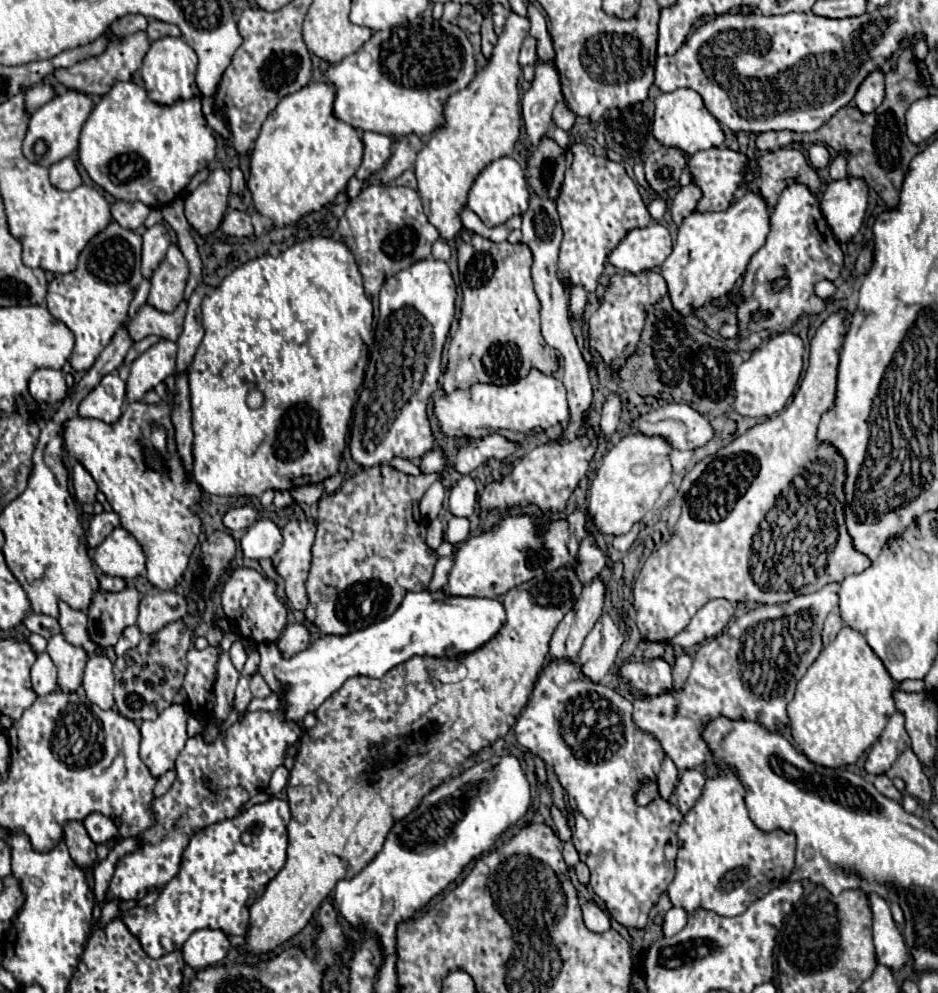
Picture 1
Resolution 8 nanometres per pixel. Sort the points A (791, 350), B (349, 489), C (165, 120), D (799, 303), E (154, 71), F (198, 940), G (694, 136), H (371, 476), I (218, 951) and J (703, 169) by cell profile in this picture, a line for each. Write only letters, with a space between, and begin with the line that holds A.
A
B H
C
D
E
F I
G
J

